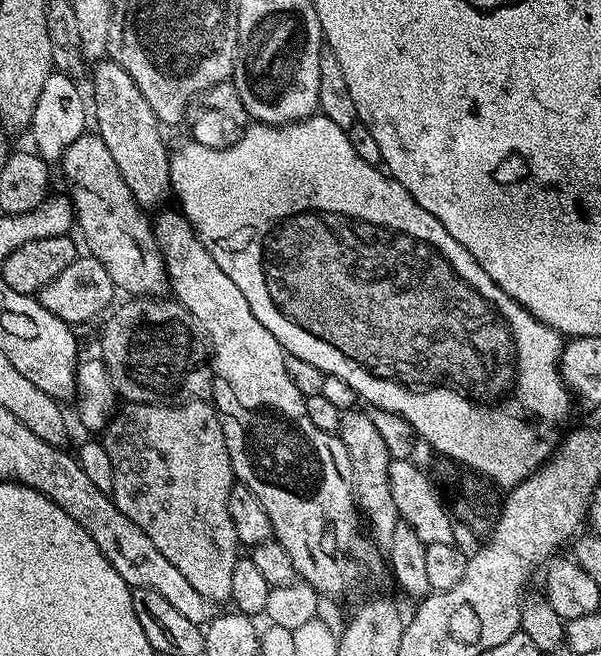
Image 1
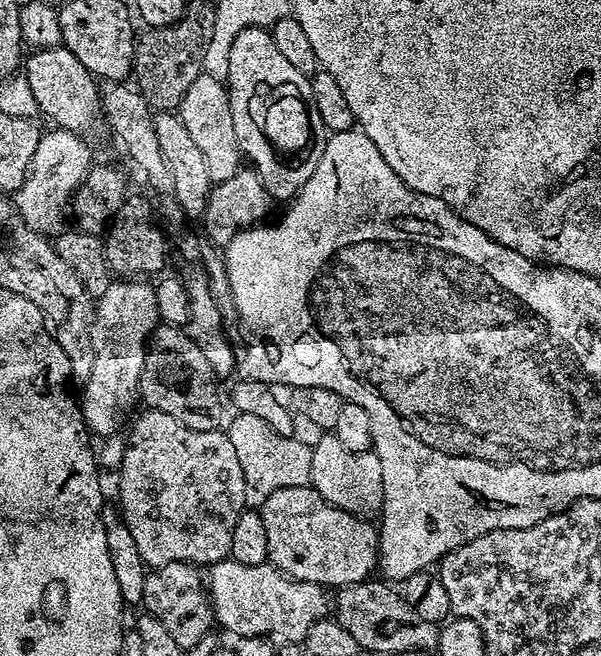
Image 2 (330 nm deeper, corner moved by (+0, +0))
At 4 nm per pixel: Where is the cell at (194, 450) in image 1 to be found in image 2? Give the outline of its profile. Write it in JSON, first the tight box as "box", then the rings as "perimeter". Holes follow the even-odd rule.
{"box":[118,410,250,569],"perimeter":[[[144,410],[144,413],[131,421],[132,429],[128,432],[128,445],[124,448],[124,457],[120,460],[120,504],[118,511],[124,517],[130,534],[134,537],[134,546],[138,546],[138,554],[144,559],[149,569],[158,566],[166,566],[170,562],[186,562],[197,566],[211,566],[220,560],[229,559],[232,551],[232,539],[234,538],[234,522],[246,510],[244,504],[250,497],[250,489],[246,478],[242,474],[242,466],[238,462],[238,454],[234,450],[234,442],[223,431],[203,432],[202,430],[190,430],[178,418],[170,418],[170,414],[155,410]]]}

